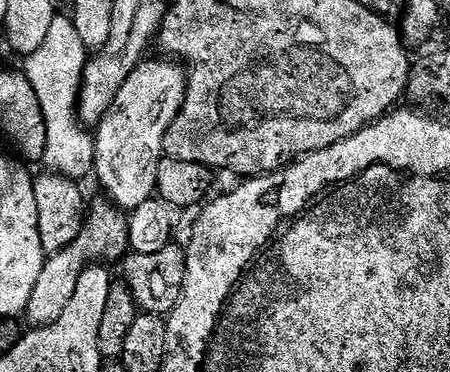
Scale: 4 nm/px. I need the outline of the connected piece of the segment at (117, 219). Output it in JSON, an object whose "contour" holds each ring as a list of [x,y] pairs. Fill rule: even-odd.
{"contour":[[[100,197],[96,204],[91,204],[90,214],[86,219],[86,226],[82,231],[82,238],[71,243],[66,250],[58,255],[53,255],[47,260],[42,269],[42,277],[38,277],[38,285],[34,285],[34,293],[30,293],[30,301],[26,312],[28,327],[35,329],[54,325],[66,305],[70,305],[70,297],[74,297],[74,289],[78,289],[78,277],[84,272],[85,267],[101,255],[104,259],[123,260],[129,254],[128,246],[128,219],[125,212],[113,205],[107,198]]]}

